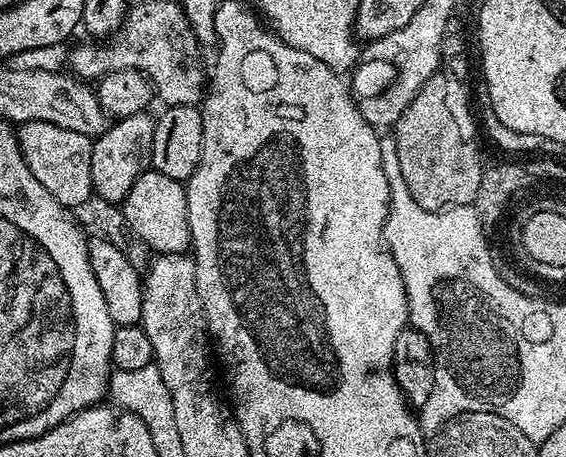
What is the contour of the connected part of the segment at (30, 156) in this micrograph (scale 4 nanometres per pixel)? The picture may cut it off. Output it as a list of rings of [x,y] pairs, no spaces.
[[[47,121],[22,123],[16,128],[21,155],[27,161],[27,169],[66,209],[75,209],[93,194],[91,181],[91,149],[93,139],[83,133],[71,133],[71,129],[59,129]]]

